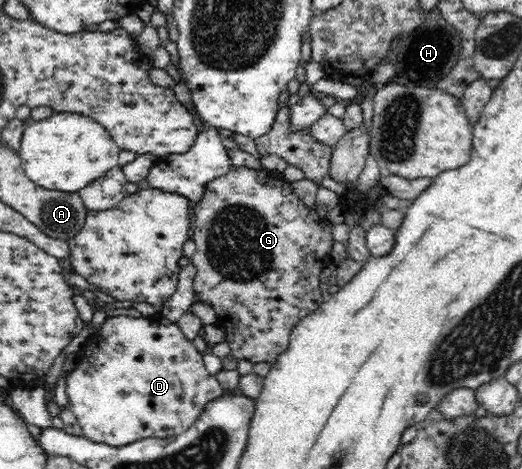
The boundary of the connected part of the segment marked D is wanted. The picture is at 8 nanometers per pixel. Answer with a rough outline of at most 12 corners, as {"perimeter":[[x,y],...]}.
{"perimeter":[[161,315],[110,316],[65,380],[108,446],[188,430],[224,395]]}

